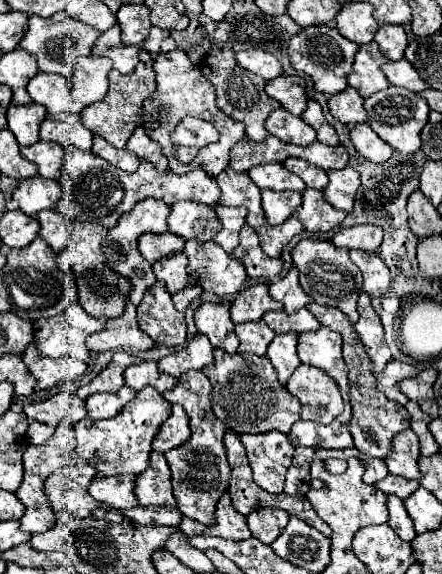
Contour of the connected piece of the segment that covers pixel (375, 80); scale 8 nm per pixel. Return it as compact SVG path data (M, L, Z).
M367 43L361 45L359 51L355 53L355 63L353 63L353 71L349 73L349 85L359 89L359 95L363 99L371 97L373 93L387 89L389 81L385 79L385 75L381 73L381 65L387 63L389 59L379 51L379 45Z

